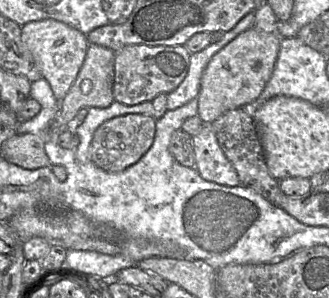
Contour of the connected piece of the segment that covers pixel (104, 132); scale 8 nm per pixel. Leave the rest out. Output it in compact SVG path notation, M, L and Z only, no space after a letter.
M126 114L102 123L94 132L89 149L91 161L108 173L125 170L140 160L151 147L155 136L156 119L143 114Z

